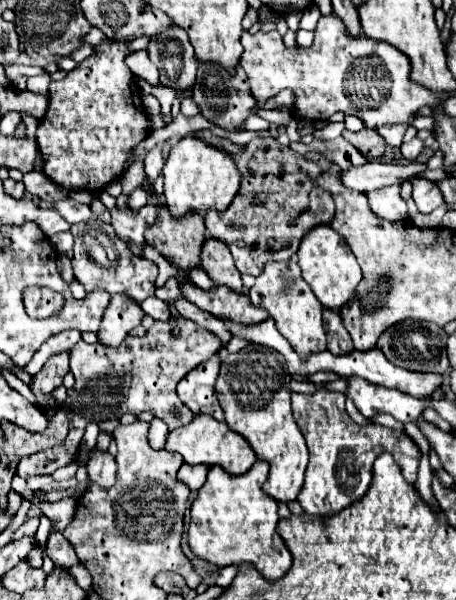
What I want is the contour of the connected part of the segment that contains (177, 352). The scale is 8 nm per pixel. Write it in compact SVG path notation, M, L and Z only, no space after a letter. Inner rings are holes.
M172 316L170 322L154 322L154 326L148 328L142 338L128 336L118 348L86 344L84 340L80 340L70 354L70 372L74 374L76 384L72 390L68 390L68 398L58 404L58 408L50 408L66 412L66 416L70 418L70 434L66 436L66 442L62 446L48 450L46 456L34 454L30 458L22 458L22 462L18 464L18 476L48 476L54 474L54 470L70 464L78 454L78 446L88 422L98 424L102 420L120 418L126 412L152 412L166 422L170 432L190 424L194 420L194 414L190 414L190 410L182 406L176 394L176 386L190 370L194 370L218 350L220 340L214 334L202 330L198 324L182 316ZM176 328L180 334L172 336L172 330ZM172 408L180 410L180 418L174 418Z

